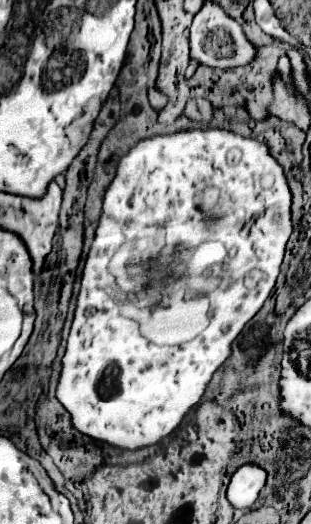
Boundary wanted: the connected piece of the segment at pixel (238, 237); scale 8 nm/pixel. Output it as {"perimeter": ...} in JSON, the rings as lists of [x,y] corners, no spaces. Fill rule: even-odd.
{"perimeter":[[[188,129],[168,135],[152,135],[138,141],[120,159],[116,177],[110,181],[104,193],[102,215],[90,253],[86,257],[72,331],[68,337],[66,353],[62,357],[62,371],[58,379],[56,397],[70,413],[72,429],[90,439],[124,451],[138,451],[142,447],[158,445],[162,443],[162,439],[178,429],[184,417],[202,401],[212,375],[230,359],[234,339],[240,335],[244,325],[262,309],[264,301],[274,289],[280,275],[286,243],[292,235],[290,207],[292,193],[284,169],[272,157],[270,147],[262,141],[242,137],[226,129]],[[210,187],[218,189],[216,205],[200,205],[200,195]],[[226,237],[230,239],[226,247],[234,249],[226,257],[226,263],[230,263],[228,277],[234,281],[234,287],[240,285],[240,295],[222,293],[228,289],[220,285],[218,293],[212,293],[214,301],[218,303],[210,303],[206,296],[191,298],[184,295],[181,287],[173,283],[168,291],[169,306],[160,307],[160,321],[152,321],[152,313],[146,308],[138,307],[138,312],[135,311],[131,296],[139,295],[140,291],[147,289],[147,271],[140,269],[140,263],[154,261],[154,267],[160,267],[160,263],[166,263],[174,249],[198,245],[208,239],[224,241]],[[126,243],[132,243],[136,249],[140,249],[140,253],[132,255],[130,263],[136,267],[128,267],[128,271],[121,275],[112,275],[110,267],[118,251]],[[121,277],[131,278],[131,291],[129,287],[122,290]],[[226,297],[234,297],[234,303],[222,303]],[[186,338],[192,341],[184,343]]]}

